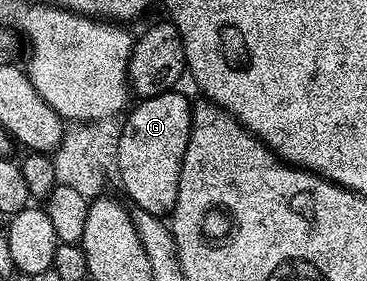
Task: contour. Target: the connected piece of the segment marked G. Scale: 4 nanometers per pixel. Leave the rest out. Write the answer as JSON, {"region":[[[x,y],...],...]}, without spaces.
{"region":[[[169,91],[143,98],[136,104],[140,105],[133,104],[132,114],[130,109],[123,118],[114,169],[120,172],[120,181],[135,208],[168,215],[178,199],[182,159],[186,155],[186,143],[192,130],[193,102],[187,101],[180,91]]]}

